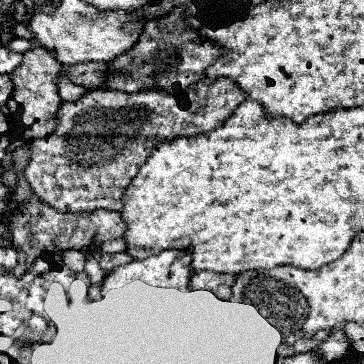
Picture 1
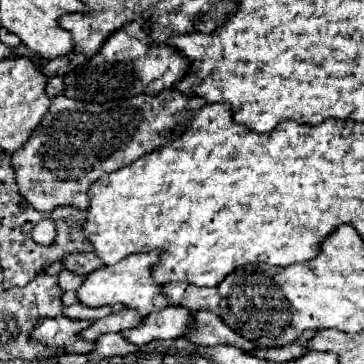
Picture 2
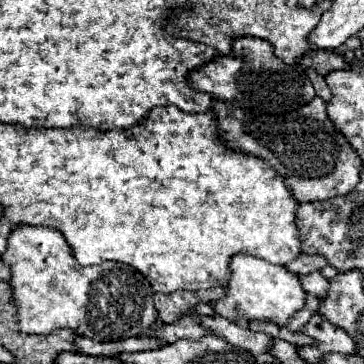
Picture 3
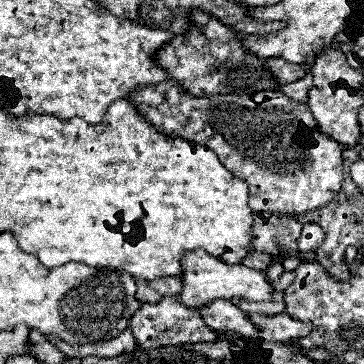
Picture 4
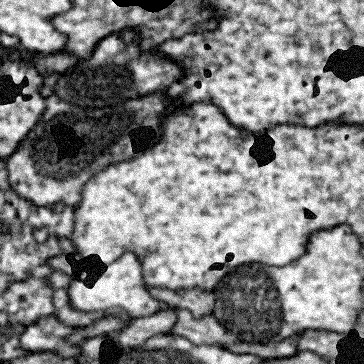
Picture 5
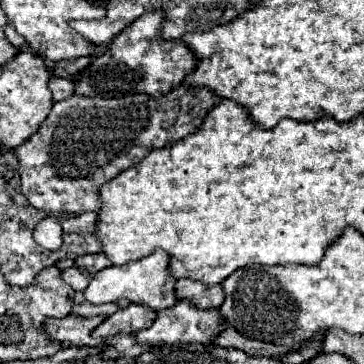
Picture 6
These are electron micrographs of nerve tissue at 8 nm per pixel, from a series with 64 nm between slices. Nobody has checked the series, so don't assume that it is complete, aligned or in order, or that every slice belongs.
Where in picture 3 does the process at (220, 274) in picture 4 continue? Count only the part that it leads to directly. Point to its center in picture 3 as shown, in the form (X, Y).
(258, 291)

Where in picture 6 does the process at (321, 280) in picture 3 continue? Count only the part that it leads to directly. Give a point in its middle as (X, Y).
(73, 277)

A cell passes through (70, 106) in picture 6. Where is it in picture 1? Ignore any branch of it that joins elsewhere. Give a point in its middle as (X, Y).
(100, 142)

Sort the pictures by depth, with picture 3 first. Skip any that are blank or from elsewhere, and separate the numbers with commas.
3, 5, 2, 6, 4, 1

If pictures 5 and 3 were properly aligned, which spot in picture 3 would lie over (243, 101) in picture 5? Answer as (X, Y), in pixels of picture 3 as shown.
(120, 101)

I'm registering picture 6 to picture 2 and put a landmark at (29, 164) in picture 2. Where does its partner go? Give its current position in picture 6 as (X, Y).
(29, 164)

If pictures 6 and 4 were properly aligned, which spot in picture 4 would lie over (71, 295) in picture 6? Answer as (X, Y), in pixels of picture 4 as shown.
(292, 295)

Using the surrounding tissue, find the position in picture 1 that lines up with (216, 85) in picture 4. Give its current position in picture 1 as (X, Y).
(147, 85)

